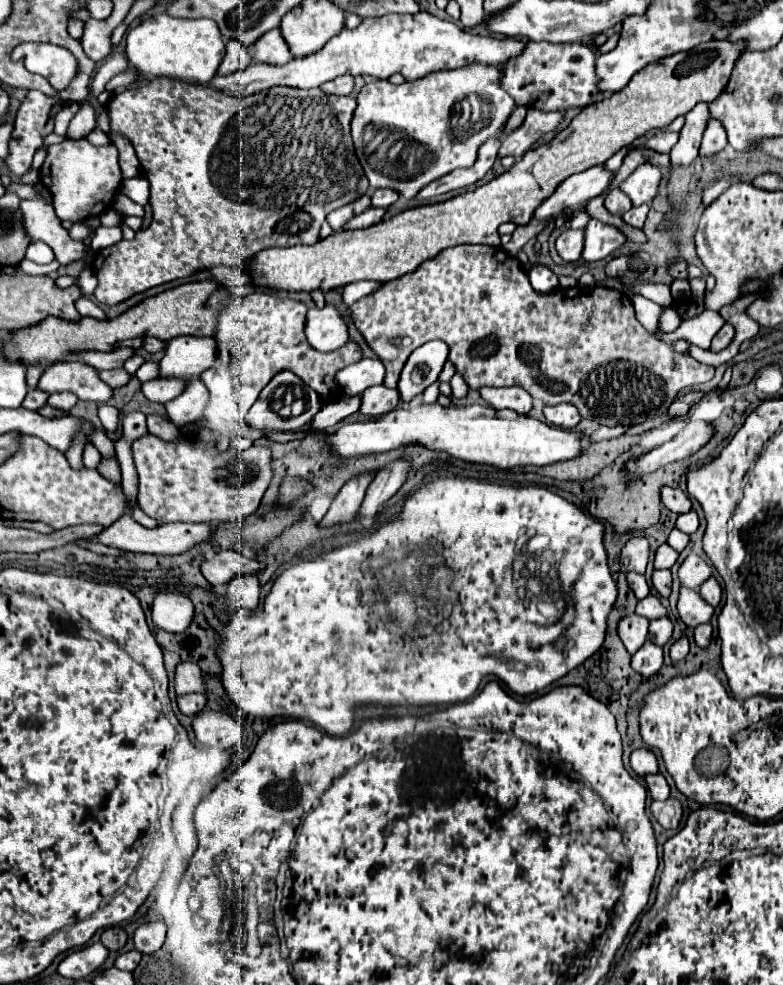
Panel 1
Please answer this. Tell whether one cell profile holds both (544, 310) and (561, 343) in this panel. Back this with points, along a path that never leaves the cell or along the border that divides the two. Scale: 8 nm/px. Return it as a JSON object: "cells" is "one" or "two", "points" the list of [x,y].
{"cells":"one","points":[[551,318]]}

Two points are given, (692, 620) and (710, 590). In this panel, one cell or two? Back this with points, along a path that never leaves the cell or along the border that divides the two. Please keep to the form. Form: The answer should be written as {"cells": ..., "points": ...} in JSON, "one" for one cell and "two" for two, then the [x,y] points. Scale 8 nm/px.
{"cells":"two","points":[[698,590],[698,593],[700,593],[702,599],[704,599],[704,601],[706,601],[708,605],[713,605],[715,607]]}

